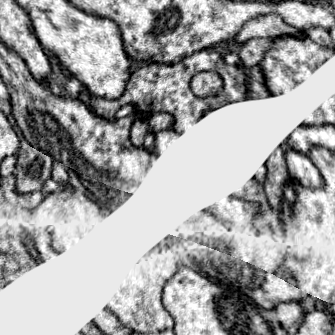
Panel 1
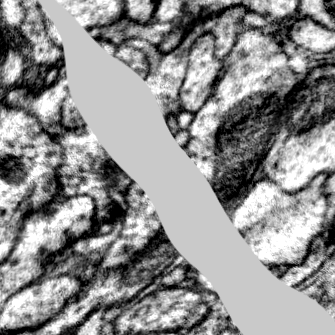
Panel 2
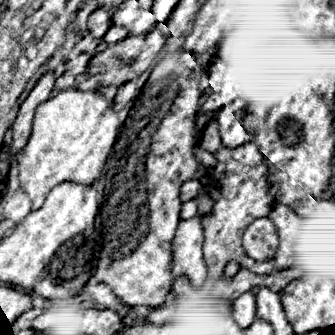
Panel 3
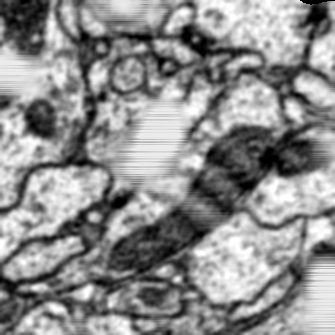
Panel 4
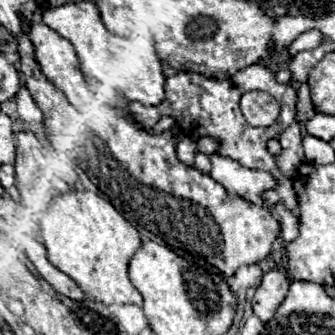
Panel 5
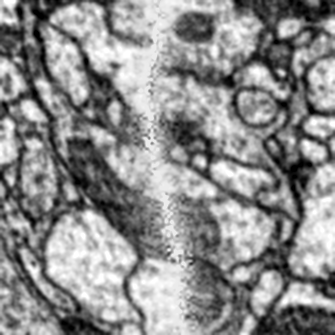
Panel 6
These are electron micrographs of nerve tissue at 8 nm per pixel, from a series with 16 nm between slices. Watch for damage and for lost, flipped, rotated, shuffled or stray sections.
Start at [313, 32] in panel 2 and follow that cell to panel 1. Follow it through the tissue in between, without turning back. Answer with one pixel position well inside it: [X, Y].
[316, 333]

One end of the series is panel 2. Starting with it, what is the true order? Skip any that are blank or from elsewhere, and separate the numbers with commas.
2, 6, 3, 5, 4, 1

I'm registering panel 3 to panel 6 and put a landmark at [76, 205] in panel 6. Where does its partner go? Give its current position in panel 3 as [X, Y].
[115, 106]

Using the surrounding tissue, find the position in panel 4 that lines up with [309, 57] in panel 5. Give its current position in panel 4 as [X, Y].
[84, 17]

